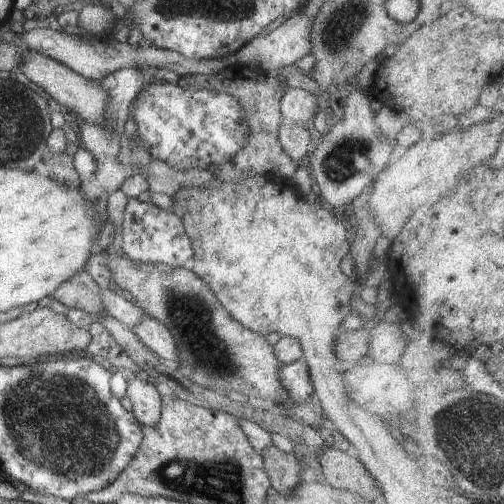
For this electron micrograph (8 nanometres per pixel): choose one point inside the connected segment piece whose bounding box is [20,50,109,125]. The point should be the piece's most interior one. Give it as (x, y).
(87, 99)

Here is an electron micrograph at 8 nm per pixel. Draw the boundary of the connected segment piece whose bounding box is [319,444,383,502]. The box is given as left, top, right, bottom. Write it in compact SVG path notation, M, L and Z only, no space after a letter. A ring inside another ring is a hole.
M330 444L319 454L319 461L322 464L322 477L324 482L346 488L350 492L362 494L372 502L374 498L380 496L383 492L377 480L362 466L362 461L356 460L356 454L351 450L342 452L335 449Z

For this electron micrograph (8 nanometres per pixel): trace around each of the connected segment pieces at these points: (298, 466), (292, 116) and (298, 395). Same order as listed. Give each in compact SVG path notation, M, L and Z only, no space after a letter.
M272 444L268 445L260 455L270 479L272 491L286 494L302 482L300 471L304 466L296 459L293 451L287 453Z
M286 88L281 99L281 114L294 123L307 125L312 116L317 113L317 96L312 92L299 88Z
M304 359L294 361L279 368L281 385L290 397L302 401L314 401L314 385L309 367Z

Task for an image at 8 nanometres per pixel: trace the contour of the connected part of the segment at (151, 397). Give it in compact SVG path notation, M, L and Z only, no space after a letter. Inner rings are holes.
M133 376L127 384L127 396L130 398L132 412L141 425L153 427L160 418L163 398L155 384Z

